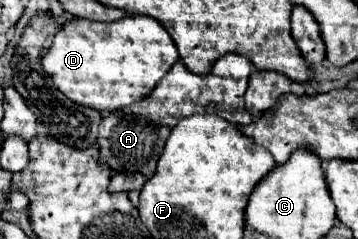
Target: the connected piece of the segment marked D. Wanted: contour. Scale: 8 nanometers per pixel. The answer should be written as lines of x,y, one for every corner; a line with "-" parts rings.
126,16
108,24
74,18
58,30
42,68
66,98
98,112
114,112
148,98
178,60
170,34
150,16

